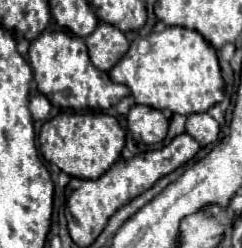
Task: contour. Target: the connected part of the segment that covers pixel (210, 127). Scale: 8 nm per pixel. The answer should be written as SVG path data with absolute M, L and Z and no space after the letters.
M209 113L189 115L185 129L201 147L217 141L217 137L219 137L219 123Z

